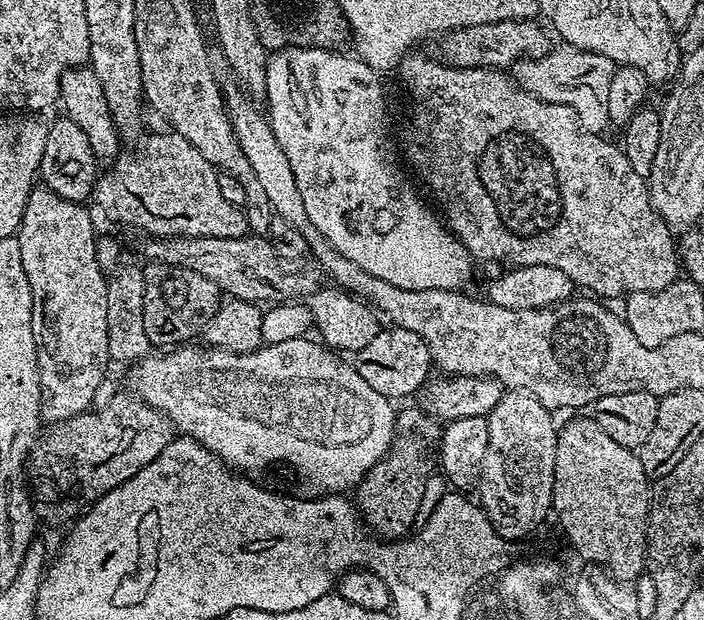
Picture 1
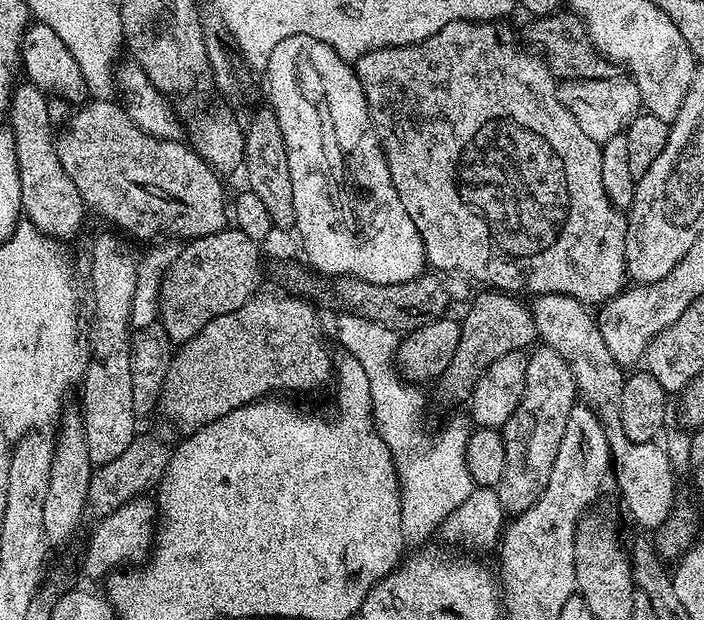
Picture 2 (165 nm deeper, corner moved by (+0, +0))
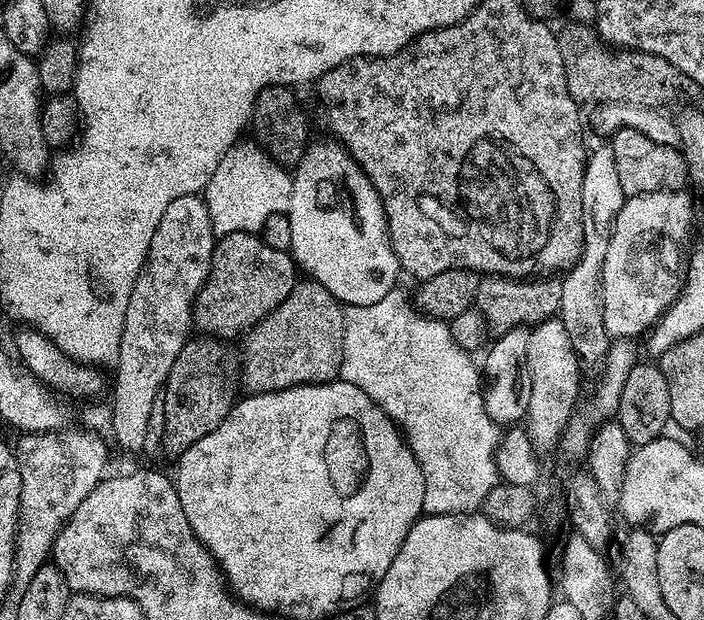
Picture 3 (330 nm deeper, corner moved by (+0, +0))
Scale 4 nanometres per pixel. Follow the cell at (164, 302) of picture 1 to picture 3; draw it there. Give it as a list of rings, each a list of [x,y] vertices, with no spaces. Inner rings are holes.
[[[235,232],[217,239],[212,255],[212,269],[203,291],[194,305],[194,324],[201,333],[225,342],[231,336],[243,337],[259,320],[273,312],[294,290],[298,265],[289,253],[266,246],[259,235]]]

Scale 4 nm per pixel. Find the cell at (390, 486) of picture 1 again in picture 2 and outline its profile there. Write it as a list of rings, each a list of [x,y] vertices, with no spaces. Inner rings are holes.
[[[484,290],[480,297],[468,308],[468,313],[460,320],[458,350],[450,358],[450,366],[438,377],[440,396],[444,400],[464,400],[471,397],[474,386],[482,374],[502,354],[528,350],[537,343],[535,318],[531,307],[525,305],[515,295],[499,290]]]

